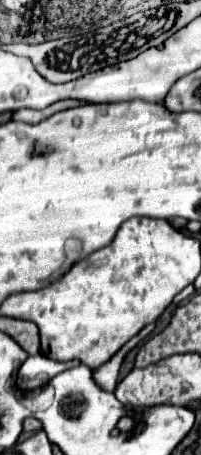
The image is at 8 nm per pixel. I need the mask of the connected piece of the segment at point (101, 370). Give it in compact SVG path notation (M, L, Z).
M147 324L139 334L135 334L125 346L121 346L121 350L117 350L117 354L113 354L107 362L103 362L99 368L93 370L93 378L97 382L97 386L101 386L103 390L107 392L115 392L115 386L117 386L117 374L119 374L119 368L121 368L121 362L125 358L125 354L137 344L137 342L143 342L149 334L153 332L153 324Z

